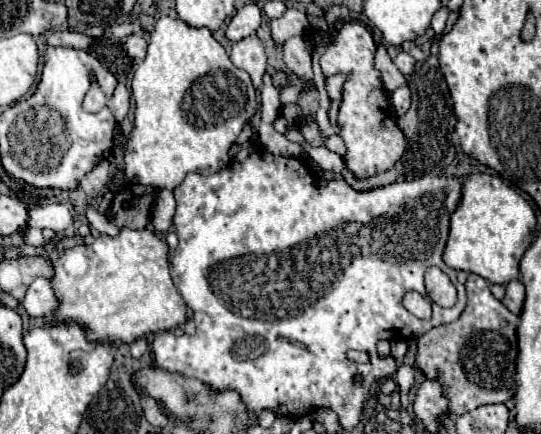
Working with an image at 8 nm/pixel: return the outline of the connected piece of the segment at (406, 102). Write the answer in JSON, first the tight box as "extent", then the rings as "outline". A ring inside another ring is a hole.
{"extent":[393,87,411,115],"outline":[[[399,87],[399,89],[395,89],[393,93],[393,111],[395,111],[395,115],[405,115],[405,111],[409,109],[409,105],[411,105],[411,95],[409,95],[409,89],[407,87]]]}

